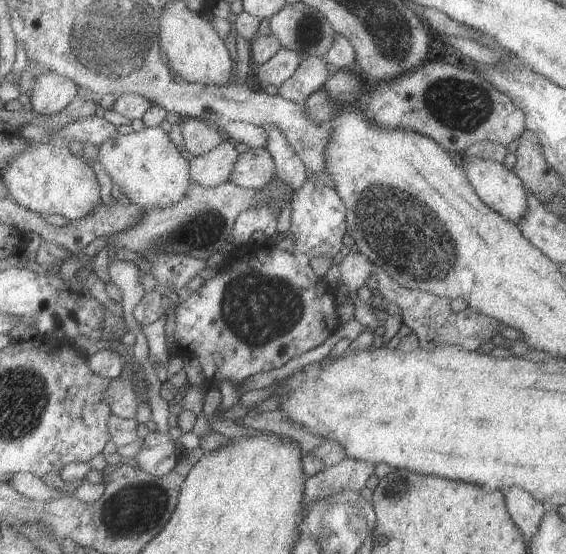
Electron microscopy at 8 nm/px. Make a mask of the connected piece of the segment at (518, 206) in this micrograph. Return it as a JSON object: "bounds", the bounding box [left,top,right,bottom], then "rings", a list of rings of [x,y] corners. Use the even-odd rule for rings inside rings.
{"bounds":[458,158,527,224],"rings":[[[463,158],[458,159],[463,172],[466,174],[467,180],[472,185],[472,189],[492,211],[499,213],[504,219],[510,223],[516,224],[517,221],[523,219],[527,210],[526,192],[523,183],[512,170],[508,170],[502,164],[496,162],[484,161],[478,158]]]}

